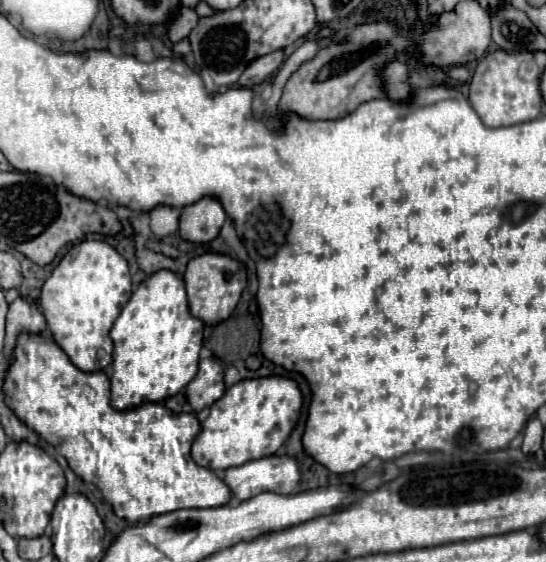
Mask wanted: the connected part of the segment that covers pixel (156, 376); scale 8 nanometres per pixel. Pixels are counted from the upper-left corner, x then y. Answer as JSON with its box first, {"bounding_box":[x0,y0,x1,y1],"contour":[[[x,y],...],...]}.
{"bounding_box":[110,270,204,410],"contour":[[[170,270],[146,278],[116,318],[110,338],[114,340],[112,406],[130,410],[144,402],[160,402],[178,394],[198,372],[204,324],[188,312],[184,282]]]}

